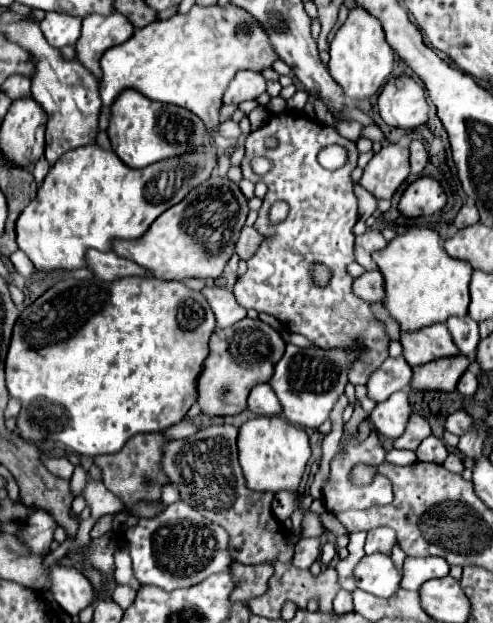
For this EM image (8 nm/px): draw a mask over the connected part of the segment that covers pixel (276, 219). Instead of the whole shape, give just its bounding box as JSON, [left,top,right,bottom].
[269,200,289,226]

